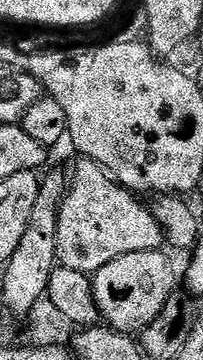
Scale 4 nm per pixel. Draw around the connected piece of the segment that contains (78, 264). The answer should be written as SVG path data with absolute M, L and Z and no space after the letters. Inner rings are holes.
M87 159L77 162L58 215L59 264L70 267L70 271L95 275L106 263L122 255L160 249L165 244L164 229L137 194L119 185L98 162Z

